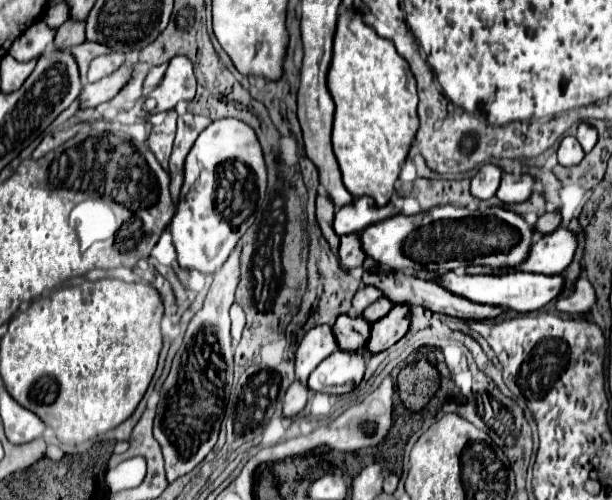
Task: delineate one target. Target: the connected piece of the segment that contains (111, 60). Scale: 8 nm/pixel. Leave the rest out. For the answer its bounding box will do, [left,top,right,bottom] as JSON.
[88,53,126,83]

